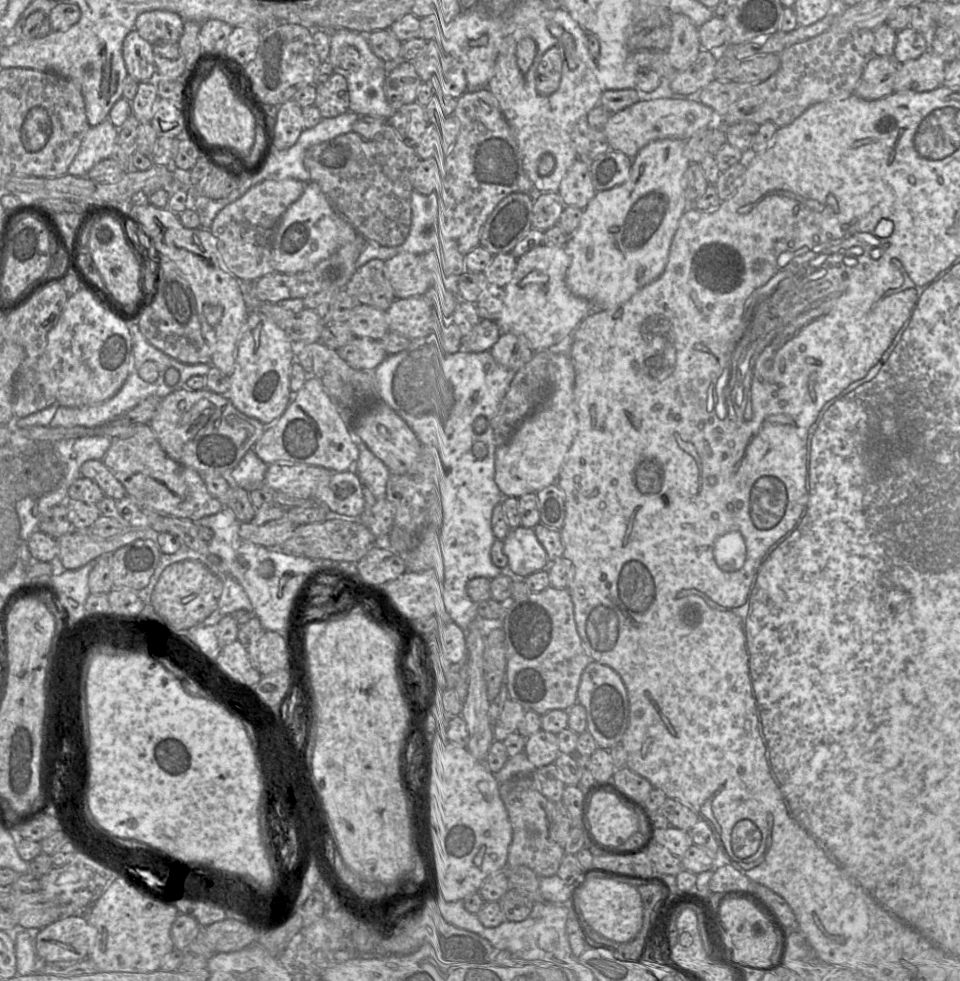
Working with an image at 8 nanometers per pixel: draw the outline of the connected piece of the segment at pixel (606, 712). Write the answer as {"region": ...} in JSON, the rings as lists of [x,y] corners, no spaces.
{"region":[[[591,662],[582,673],[577,691],[577,704],[586,712],[586,732],[590,733],[598,748],[609,749],[619,745],[629,722],[629,700],[626,687],[619,674],[607,665]]]}

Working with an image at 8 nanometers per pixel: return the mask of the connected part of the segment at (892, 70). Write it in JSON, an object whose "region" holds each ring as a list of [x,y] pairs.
{"region":[[[869,56],[853,95],[876,100],[892,94],[900,64],[893,57]]]}

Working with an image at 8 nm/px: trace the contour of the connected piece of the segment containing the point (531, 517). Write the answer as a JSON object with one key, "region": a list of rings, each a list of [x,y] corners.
{"region":[[[536,493],[520,497],[505,497],[500,504],[511,529],[533,528],[540,524]]]}

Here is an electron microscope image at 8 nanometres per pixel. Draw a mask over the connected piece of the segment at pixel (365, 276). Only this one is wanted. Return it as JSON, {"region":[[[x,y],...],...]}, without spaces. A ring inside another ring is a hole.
{"region":[[[371,259],[361,265],[344,290],[360,304],[386,311],[397,297],[384,273],[384,261]]]}

